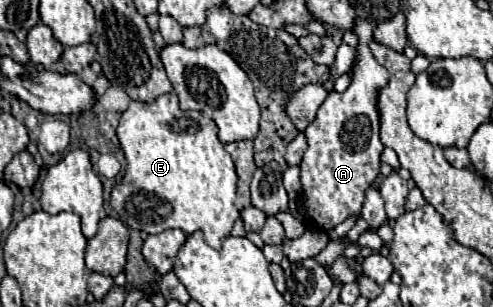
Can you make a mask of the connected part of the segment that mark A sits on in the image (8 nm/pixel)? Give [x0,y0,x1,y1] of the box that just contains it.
[301,21,389,231]

